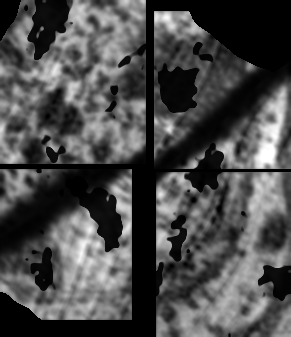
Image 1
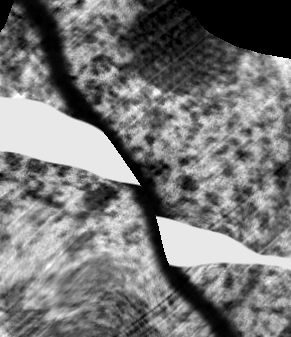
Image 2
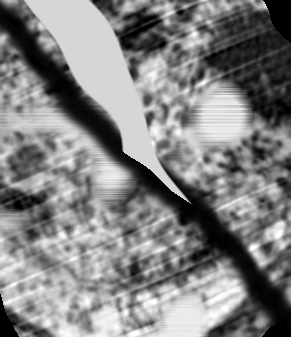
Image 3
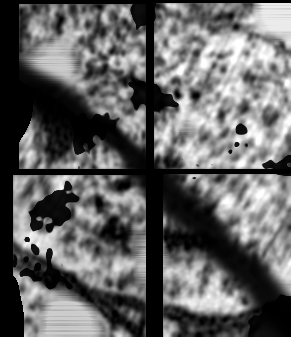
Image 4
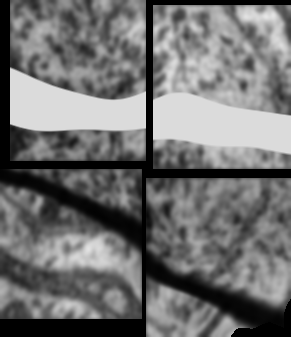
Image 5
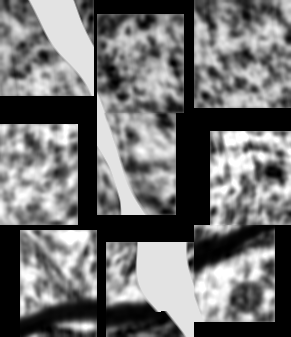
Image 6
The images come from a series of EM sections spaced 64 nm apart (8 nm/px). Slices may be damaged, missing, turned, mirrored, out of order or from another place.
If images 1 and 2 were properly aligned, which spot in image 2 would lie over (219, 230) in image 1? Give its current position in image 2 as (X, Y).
(238, 272)

